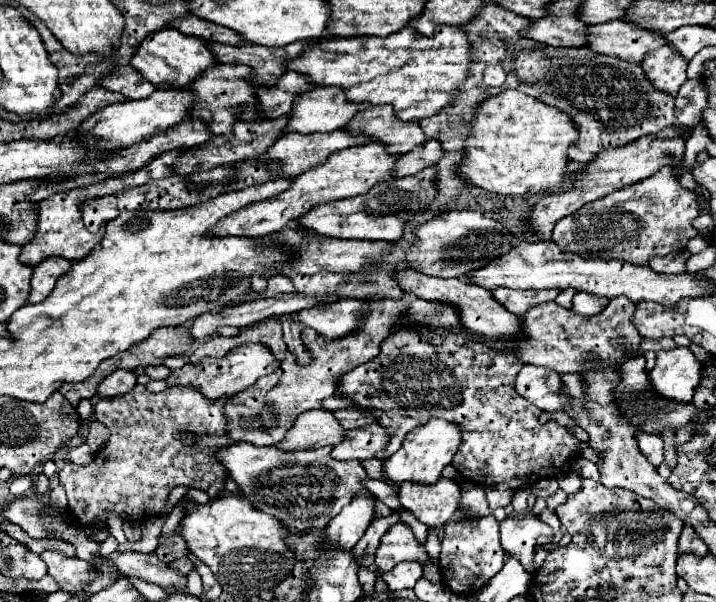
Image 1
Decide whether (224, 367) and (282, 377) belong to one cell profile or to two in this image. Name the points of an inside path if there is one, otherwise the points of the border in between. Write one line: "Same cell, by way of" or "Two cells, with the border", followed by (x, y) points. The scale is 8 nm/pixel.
Two cells, with the border (265, 347), (271, 351), (275, 360), (278, 360), (278, 368), (268, 376), (258, 379), (249, 388), (245, 388), (236, 396), (231, 397)

